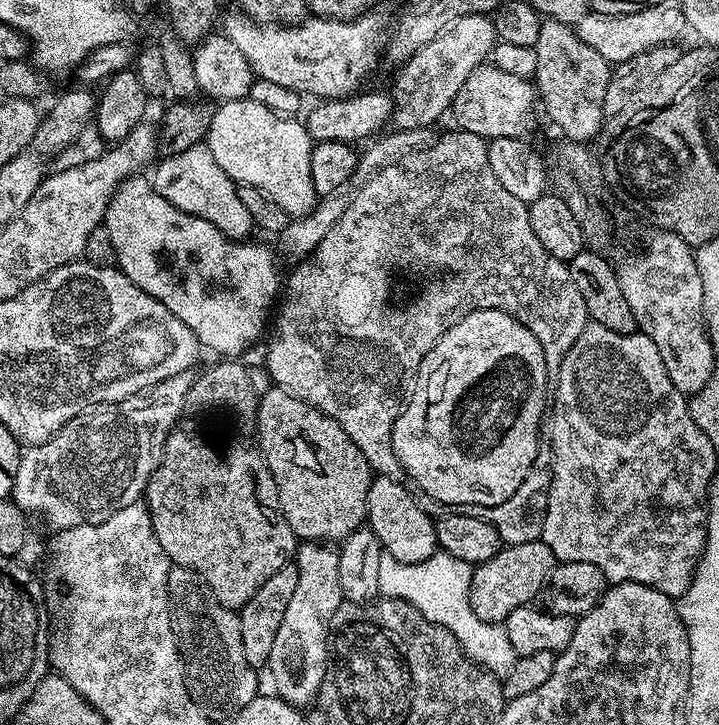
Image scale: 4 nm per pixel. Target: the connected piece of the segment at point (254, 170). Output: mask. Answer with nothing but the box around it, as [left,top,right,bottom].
[206,98,318,218]

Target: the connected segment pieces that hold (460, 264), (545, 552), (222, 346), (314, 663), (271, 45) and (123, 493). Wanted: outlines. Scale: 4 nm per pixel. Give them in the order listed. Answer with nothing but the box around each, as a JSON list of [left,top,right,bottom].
[[262,130,590,485],[468,539,557,624],[102,174,282,358],[266,542,345,709],[222,10,380,101],[11,371,194,530]]

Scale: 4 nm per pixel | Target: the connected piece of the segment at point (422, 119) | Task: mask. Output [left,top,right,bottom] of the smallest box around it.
[390,14,496,129]

